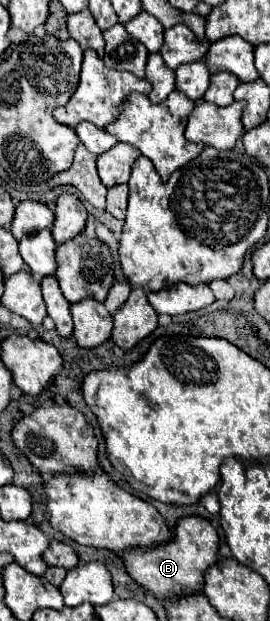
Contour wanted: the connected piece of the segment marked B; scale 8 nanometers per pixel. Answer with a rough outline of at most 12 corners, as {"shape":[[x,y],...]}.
{"shape":[[202,516],[128,548],[126,572],[158,598],[202,592],[218,534]]}

